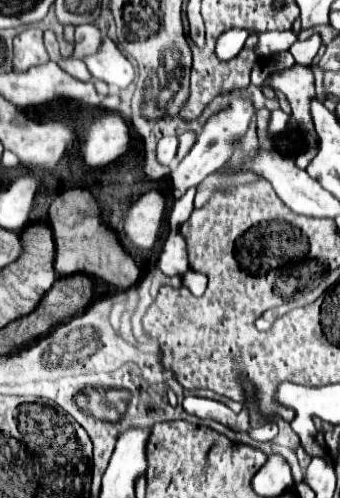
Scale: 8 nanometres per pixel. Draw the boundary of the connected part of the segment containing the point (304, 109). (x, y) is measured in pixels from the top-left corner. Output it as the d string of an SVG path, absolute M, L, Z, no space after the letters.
M292 65L282 71L274 71L268 75L270 87L276 91L282 91L286 99L290 101L292 107L292 123L294 127L302 129L306 135L308 149L302 155L294 157L294 163L300 169L306 169L312 157L318 151L316 143L316 133L314 133L314 123L310 117L310 99L316 95L314 91L314 73L310 67L304 65Z

